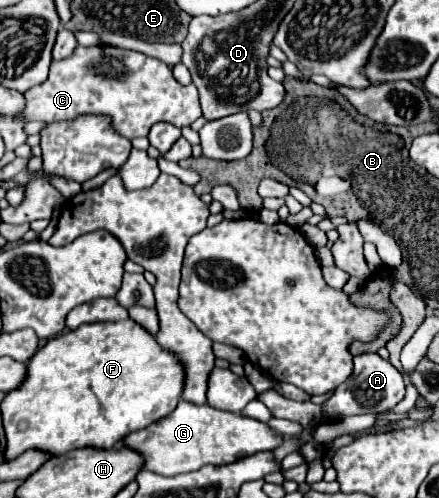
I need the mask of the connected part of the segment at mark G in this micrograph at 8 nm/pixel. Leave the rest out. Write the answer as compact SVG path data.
M180 399L176 409L164 419L152 423L146 429L132 431L122 439L122 445L134 449L142 455L142 469L158 475L178 475L196 471L202 465L226 465L240 457L276 449L282 443L282 437L268 429L266 423L240 413L220 411L210 405L194 405Z

